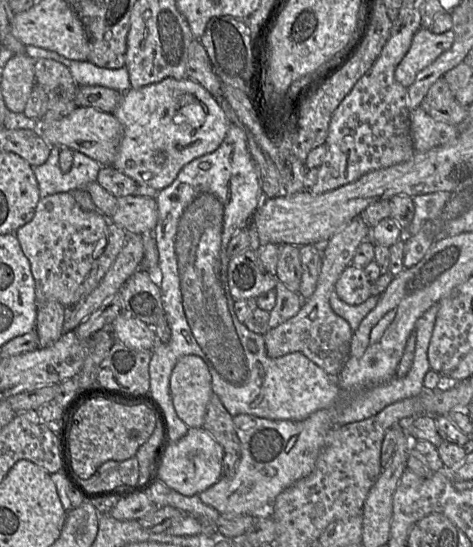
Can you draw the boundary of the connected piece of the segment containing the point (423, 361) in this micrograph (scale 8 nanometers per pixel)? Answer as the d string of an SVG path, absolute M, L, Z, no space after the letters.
M230 124L227 135L217 150L186 164L172 184L160 190L156 196L159 216L153 235L159 254L158 267L162 273L161 298L171 329L171 339L168 343L162 343L157 338L157 345L152 350L149 392L164 411L171 442L180 440L189 430L178 417L170 394L172 371L177 360L185 355L197 355L205 361L211 374L213 392L233 417L249 414L269 420L301 421L318 410L338 407L336 425L342 426L371 418L387 406L416 397L424 391L424 378L431 370L428 347L440 303L430 307L416 323L415 356L409 372L402 378L395 376L386 382L355 392L341 393L337 376L327 373L302 352L289 353L279 358L269 357L264 335L250 331L238 320L234 311L235 300L230 294L227 281L230 262L227 247L238 231L249 226L264 198L257 167L248 149L247 134L234 124Z

